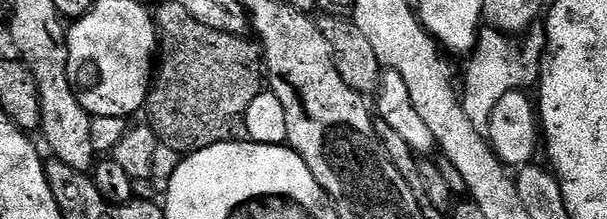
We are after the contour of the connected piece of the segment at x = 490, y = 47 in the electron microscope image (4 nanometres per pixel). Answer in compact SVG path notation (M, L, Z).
M484 28L477 33L476 47L472 53L467 55L466 62L468 67L464 70L464 90L462 86L462 101L464 103L464 111L466 116L470 116L470 124L474 124L474 128L478 128L478 132L487 135L490 128L490 112L494 112L495 105L498 100L502 100L502 96L506 96L506 92L517 88L535 87L540 80L540 59L542 57L542 38L536 34L529 33L524 37L509 36L499 30Z

